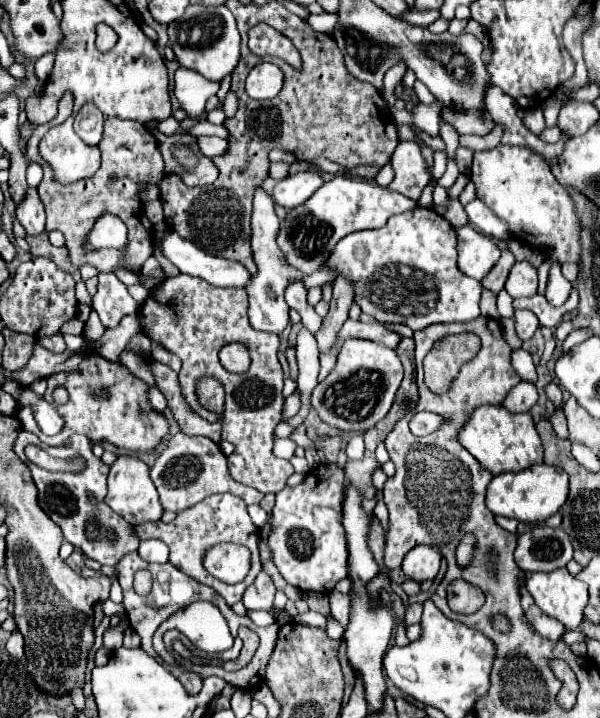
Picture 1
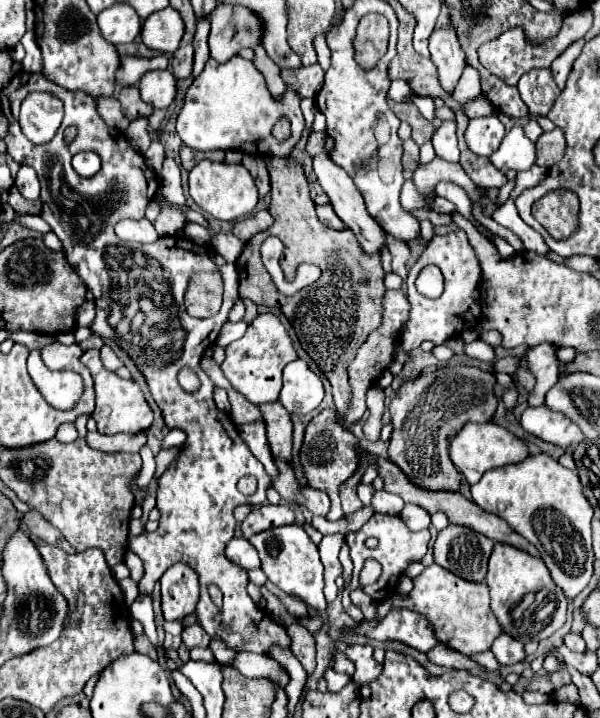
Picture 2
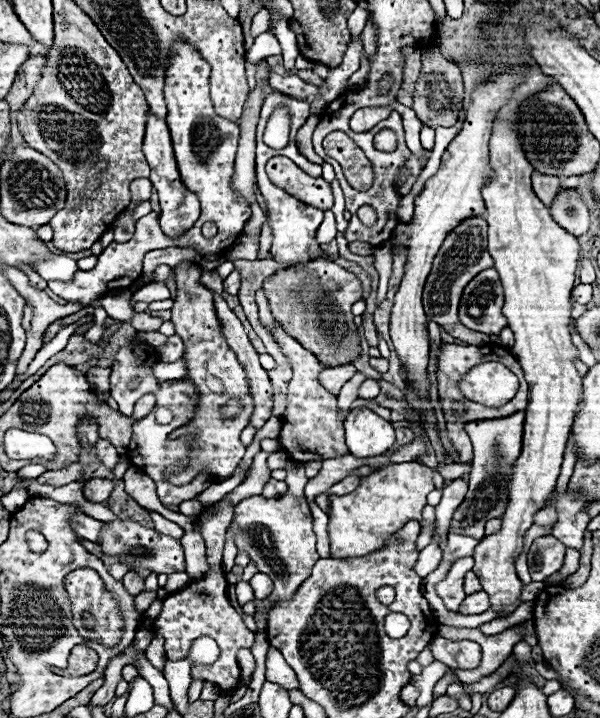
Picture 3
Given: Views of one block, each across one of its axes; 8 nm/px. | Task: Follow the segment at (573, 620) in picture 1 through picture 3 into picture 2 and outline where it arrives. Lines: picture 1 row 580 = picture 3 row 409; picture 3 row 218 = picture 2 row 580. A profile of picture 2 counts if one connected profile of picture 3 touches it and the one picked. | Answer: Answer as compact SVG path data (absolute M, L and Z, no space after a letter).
M494 544L494 552L488 562L486 584L490 588L492 612L498 618L502 630L520 642L546 640L566 622L568 598L554 584L546 564L538 556L530 556L510 544Z

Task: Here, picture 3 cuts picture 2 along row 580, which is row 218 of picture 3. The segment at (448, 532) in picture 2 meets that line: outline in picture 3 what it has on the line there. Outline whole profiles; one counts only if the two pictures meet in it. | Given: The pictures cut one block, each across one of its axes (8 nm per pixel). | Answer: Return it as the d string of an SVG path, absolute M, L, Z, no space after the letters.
M468 218L456 230L452 230L448 234L446 242L442 244L440 252L436 254L434 264L432 264L432 272L430 272L430 276L426 280L426 286L424 286L424 310L426 310L428 318L438 322L450 336L454 336L458 340L464 340L468 344L476 344L476 346L488 344L490 336L484 336L484 334L474 332L474 330L468 330L458 318L458 306L460 306L460 296L462 296L464 286L476 274L480 274L482 270L494 266L494 260L488 254L486 228L488 226L486 226L484 218Z

